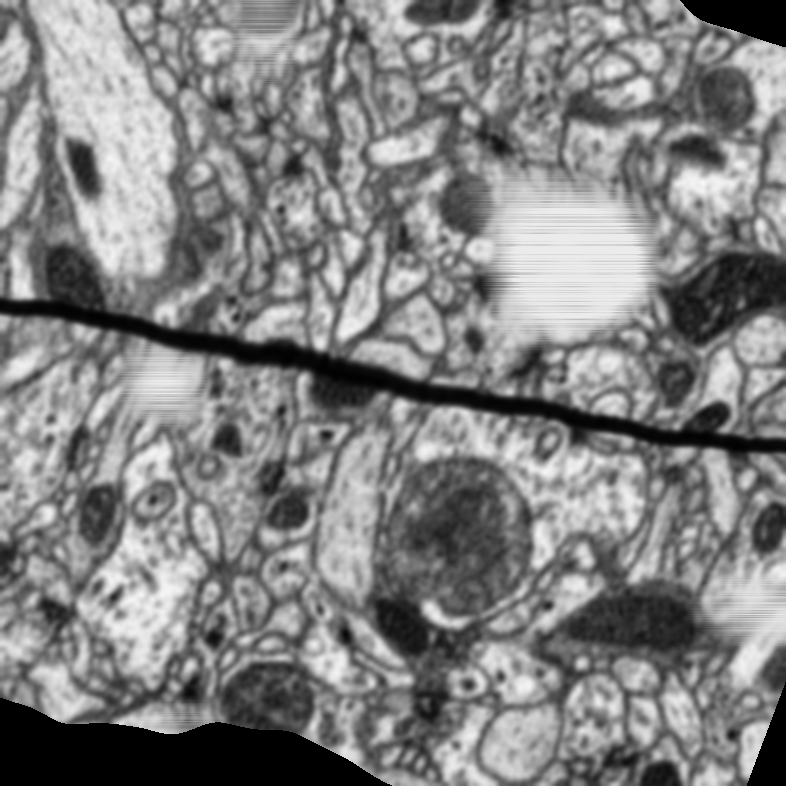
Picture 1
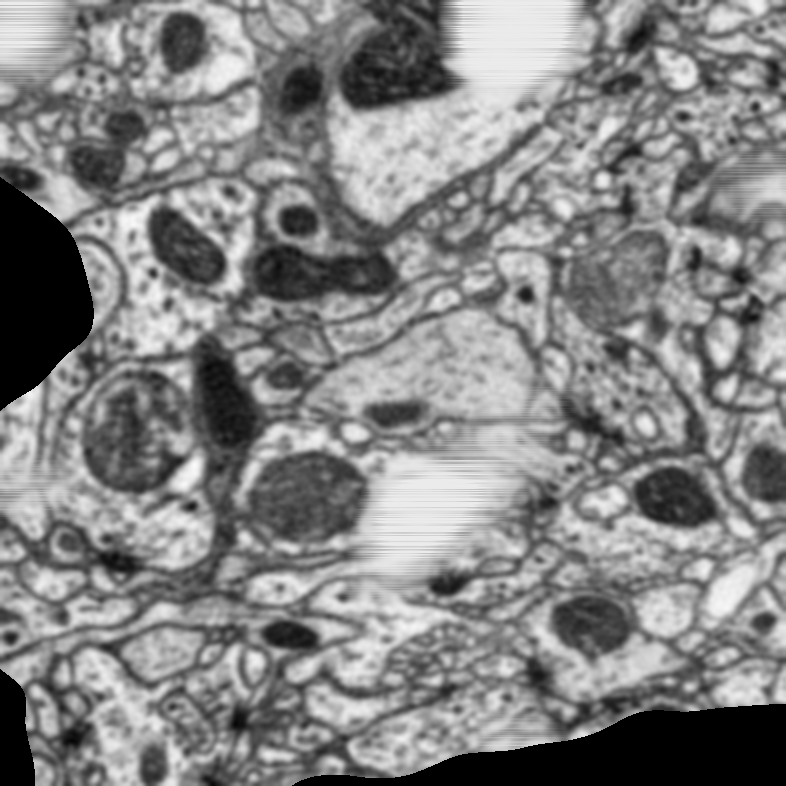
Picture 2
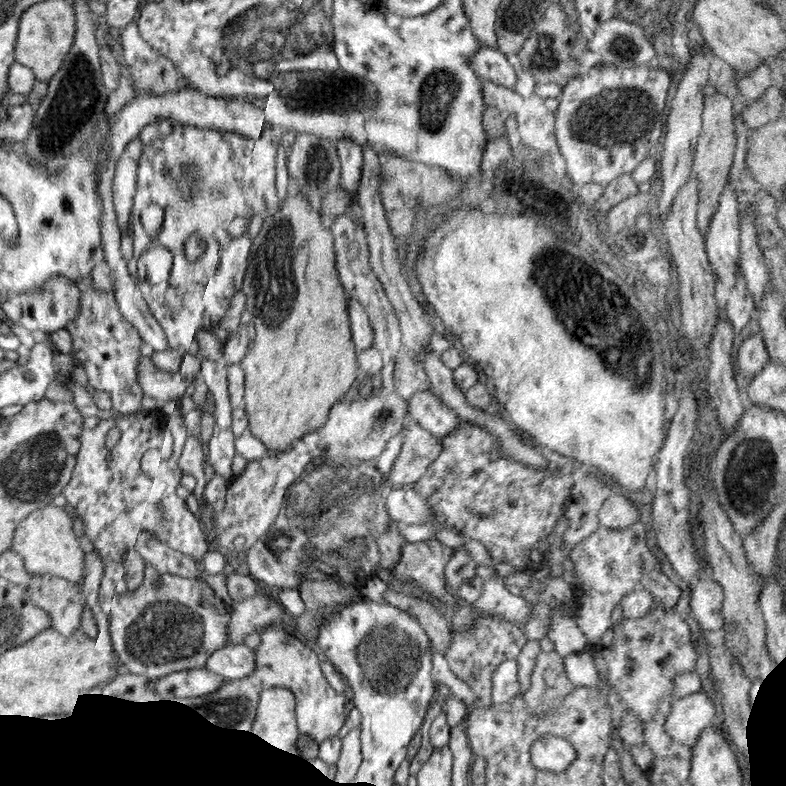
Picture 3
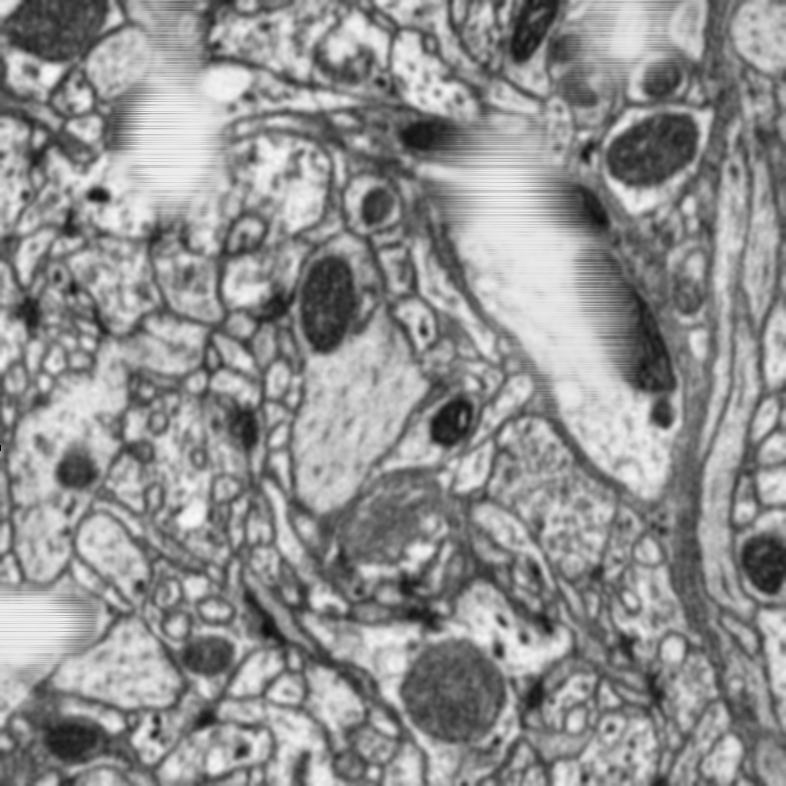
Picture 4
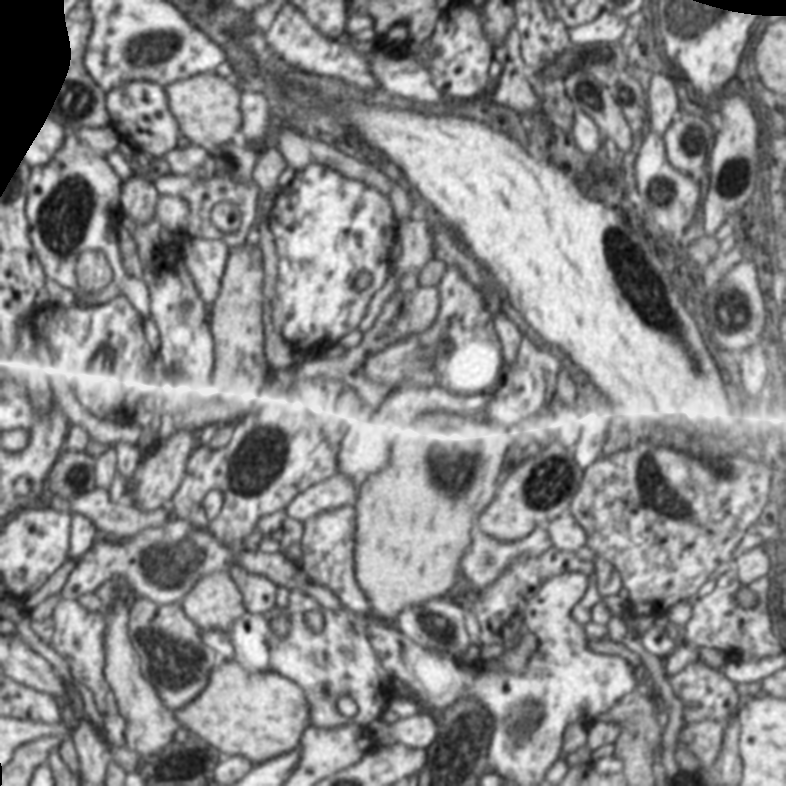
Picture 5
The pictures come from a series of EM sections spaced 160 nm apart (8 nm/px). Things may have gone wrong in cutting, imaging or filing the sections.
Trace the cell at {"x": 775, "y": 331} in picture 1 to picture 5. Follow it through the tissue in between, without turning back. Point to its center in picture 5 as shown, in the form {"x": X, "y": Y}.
{"x": 214, "y": 604}

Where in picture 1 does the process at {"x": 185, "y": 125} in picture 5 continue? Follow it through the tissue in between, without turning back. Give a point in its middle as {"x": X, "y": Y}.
{"x": 517, "y": 745}

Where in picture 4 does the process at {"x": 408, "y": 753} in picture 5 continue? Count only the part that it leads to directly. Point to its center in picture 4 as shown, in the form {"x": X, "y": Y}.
{"x": 214, "y": 750}

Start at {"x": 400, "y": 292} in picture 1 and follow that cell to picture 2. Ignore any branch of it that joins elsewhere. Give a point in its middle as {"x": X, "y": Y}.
{"x": 556, "y": 368}

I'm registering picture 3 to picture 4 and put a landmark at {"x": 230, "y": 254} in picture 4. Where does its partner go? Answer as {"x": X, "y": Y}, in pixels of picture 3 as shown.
{"x": 181, "y": 274}

